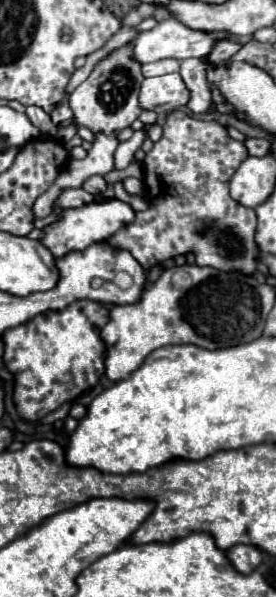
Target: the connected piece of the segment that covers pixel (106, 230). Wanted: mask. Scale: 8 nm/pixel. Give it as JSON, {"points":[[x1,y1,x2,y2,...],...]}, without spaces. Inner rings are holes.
{"points":[[105,199,105,201,95,201,95,203,87,205,87,207,67,209,63,219,59,219,57,223,45,227,43,245,55,257,63,257,65,253,69,253,73,249,87,249,91,243,107,241,111,235,115,235,115,231,119,231,121,227,125,227,133,219,135,219,133,207,129,203,125,203,125,201,119,201,119,199]]}

